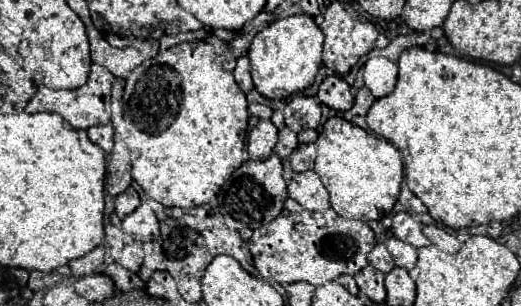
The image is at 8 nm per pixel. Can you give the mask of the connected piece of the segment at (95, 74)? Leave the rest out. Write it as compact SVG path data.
M91 64L89 78L83 86L79 88L69 88L69 90L55 90L39 84L35 88L35 96L29 100L25 106L27 112L39 112L39 110L51 110L57 112L71 124L73 128L91 128L95 124L107 124L111 120L111 108L109 108L109 96L111 96L111 72L99 64Z

